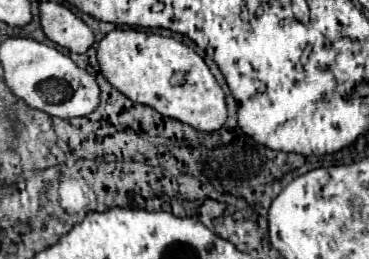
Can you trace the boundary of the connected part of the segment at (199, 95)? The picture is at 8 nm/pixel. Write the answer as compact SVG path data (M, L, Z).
M136 29L110 31L98 43L98 63L112 87L136 103L154 107L164 117L178 119L198 131L218 131L226 123L228 111L222 87L204 59L174 37Z

